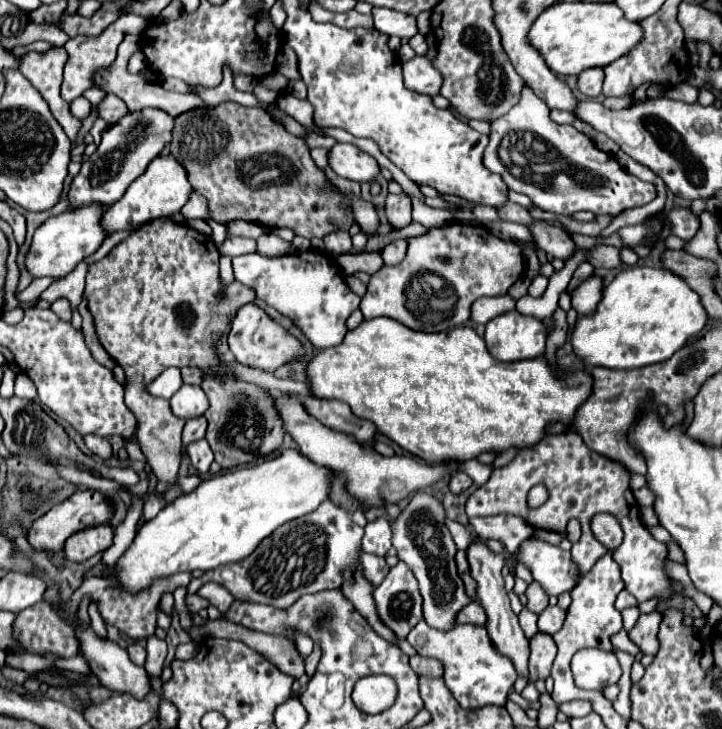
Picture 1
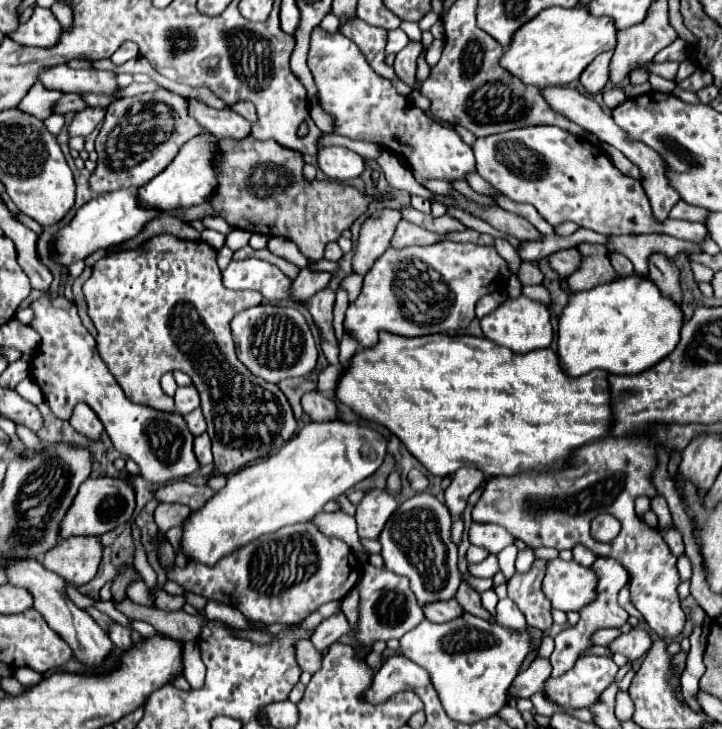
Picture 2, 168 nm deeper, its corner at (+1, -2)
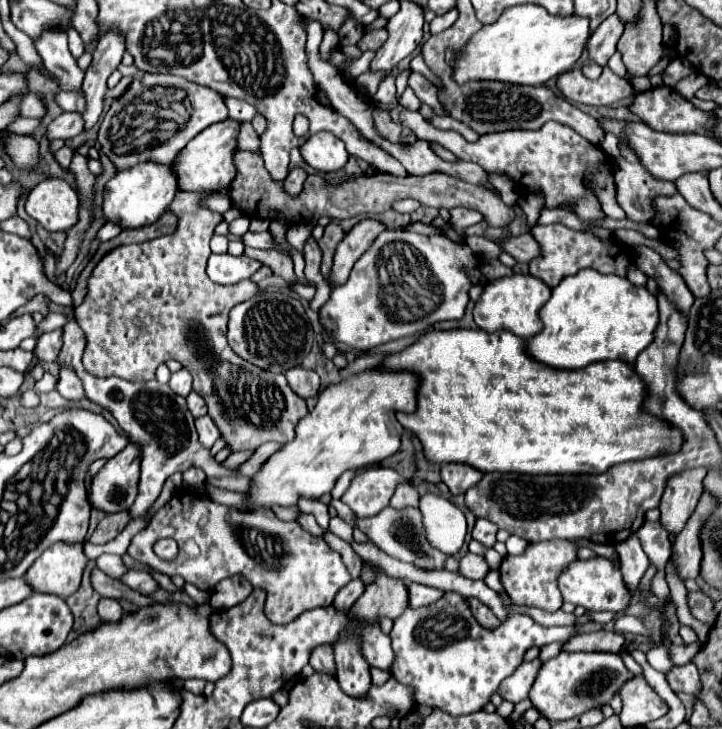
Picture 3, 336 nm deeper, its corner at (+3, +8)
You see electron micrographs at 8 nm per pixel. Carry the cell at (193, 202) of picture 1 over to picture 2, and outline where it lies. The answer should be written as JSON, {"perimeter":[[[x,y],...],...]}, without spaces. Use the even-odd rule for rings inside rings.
{"perimeter":[[[206,216],[206,218],[202,218],[200,222],[202,222],[206,228],[218,230],[218,232],[222,232],[222,234],[226,234],[226,232],[230,232],[230,230],[232,230],[232,226],[228,226],[228,222],[226,222],[224,218],[220,218],[220,216],[218,216],[218,218],[216,218],[216,216],[212,216],[212,218],[208,218],[208,216]]]}

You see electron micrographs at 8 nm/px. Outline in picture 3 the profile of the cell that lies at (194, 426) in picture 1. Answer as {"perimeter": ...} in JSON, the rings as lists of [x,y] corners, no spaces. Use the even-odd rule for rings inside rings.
{"perimeter":[[[190,392],[190,394],[186,396],[186,400],[188,400],[188,410],[192,412],[192,416],[194,416],[194,418],[198,418],[198,416],[204,416],[204,414],[206,414],[206,402],[204,402],[204,398],[202,398],[200,394]]]}

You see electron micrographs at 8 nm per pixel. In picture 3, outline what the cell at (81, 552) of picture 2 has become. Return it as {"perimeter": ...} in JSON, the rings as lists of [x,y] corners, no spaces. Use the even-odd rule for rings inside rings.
{"perimeter":[[[54,544],[28,568],[24,574],[26,584],[32,588],[32,592],[42,592],[42,594],[54,594],[60,598],[72,596],[78,586],[82,572],[88,564],[84,560],[84,552],[80,552],[82,544],[74,544],[68,548],[66,544]]]}

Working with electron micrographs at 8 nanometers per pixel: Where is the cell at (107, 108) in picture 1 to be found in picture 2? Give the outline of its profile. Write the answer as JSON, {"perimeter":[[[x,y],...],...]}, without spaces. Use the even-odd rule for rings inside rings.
{"perimeter":[[[88,106],[86,110],[78,112],[68,126],[70,136],[88,136],[102,122],[104,114],[106,114],[106,108],[102,106]]]}

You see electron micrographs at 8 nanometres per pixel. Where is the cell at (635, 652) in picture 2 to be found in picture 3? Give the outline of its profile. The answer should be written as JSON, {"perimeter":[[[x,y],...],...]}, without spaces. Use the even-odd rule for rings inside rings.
{"perimeter":[[[598,630],[590,634],[578,634],[562,644],[562,652],[618,652],[626,644],[624,634],[614,630]]]}

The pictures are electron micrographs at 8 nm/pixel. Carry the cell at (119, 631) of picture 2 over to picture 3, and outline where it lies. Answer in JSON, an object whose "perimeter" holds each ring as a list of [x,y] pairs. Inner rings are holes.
{"perimeter":[[[100,598],[98,602],[98,614],[104,622],[118,622],[122,618],[122,608],[118,600],[112,598]]]}

